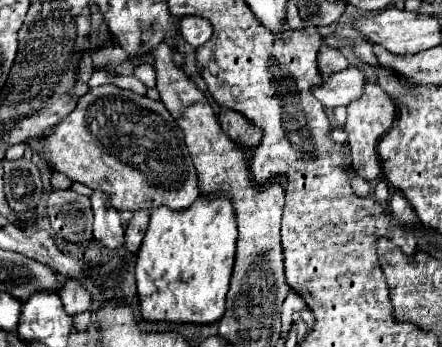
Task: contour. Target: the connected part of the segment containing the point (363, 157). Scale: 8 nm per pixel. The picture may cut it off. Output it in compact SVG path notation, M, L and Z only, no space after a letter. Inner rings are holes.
M365 82L365 90L357 102L351 102L347 106L347 124L345 132L349 136L349 146L351 146L351 160L355 170L365 178L373 180L381 172L379 156L377 156L377 142L379 138L393 126L395 120L395 104L393 100L385 94L385 90L373 82Z

